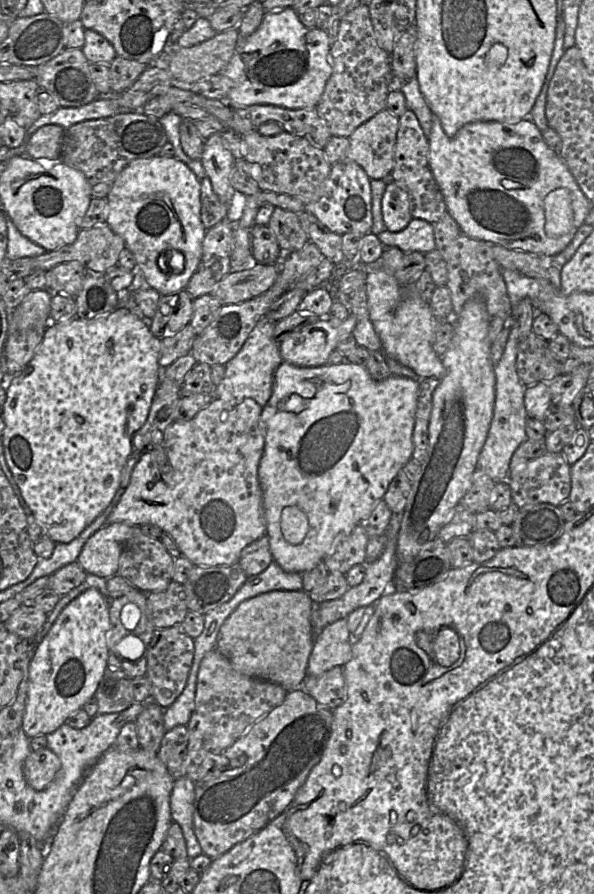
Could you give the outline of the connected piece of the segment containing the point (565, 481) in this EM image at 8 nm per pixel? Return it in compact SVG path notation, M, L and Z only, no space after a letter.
M545 453L512 469L509 473L508 483L512 492L512 502L519 509L538 503L560 506L568 500L571 491L571 465L567 463L561 453Z

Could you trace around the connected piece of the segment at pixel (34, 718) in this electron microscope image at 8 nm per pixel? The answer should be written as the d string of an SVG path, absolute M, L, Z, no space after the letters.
M96 588L86 589L64 607L36 647L21 726L29 739L54 732L94 696L108 664L111 600Z

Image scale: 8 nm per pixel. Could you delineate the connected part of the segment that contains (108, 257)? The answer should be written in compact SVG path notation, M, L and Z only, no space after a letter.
M107 223L79 231L72 244L34 258L34 268L48 271L70 261L81 263L87 270L105 272L115 267L125 241Z

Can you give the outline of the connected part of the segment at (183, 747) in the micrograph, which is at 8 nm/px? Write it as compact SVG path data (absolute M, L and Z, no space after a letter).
M186 725L166 731L157 752L158 758L174 780L182 777L182 766L187 754L188 730Z

